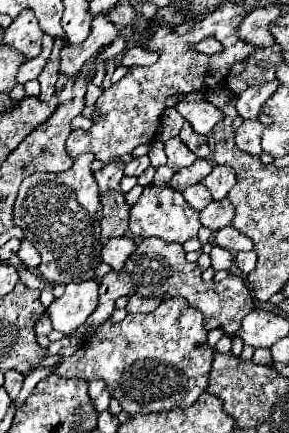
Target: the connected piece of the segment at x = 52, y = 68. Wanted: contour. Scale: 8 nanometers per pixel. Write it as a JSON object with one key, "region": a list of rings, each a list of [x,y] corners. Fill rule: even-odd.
{"region":[[[57,38],[57,40],[55,40],[53,54],[49,56],[49,60],[47,60],[47,64],[45,64],[45,68],[43,68],[41,76],[37,78],[37,80],[39,80],[39,84],[41,84],[41,96],[39,96],[39,100],[41,100],[41,102],[49,102],[49,100],[51,100],[51,96],[55,94],[55,82],[57,82],[57,76],[59,76],[57,56],[59,56],[59,52],[61,52],[61,48],[63,48],[63,46],[65,46],[65,44],[63,44],[63,40],[61,40],[61,38]]]}

